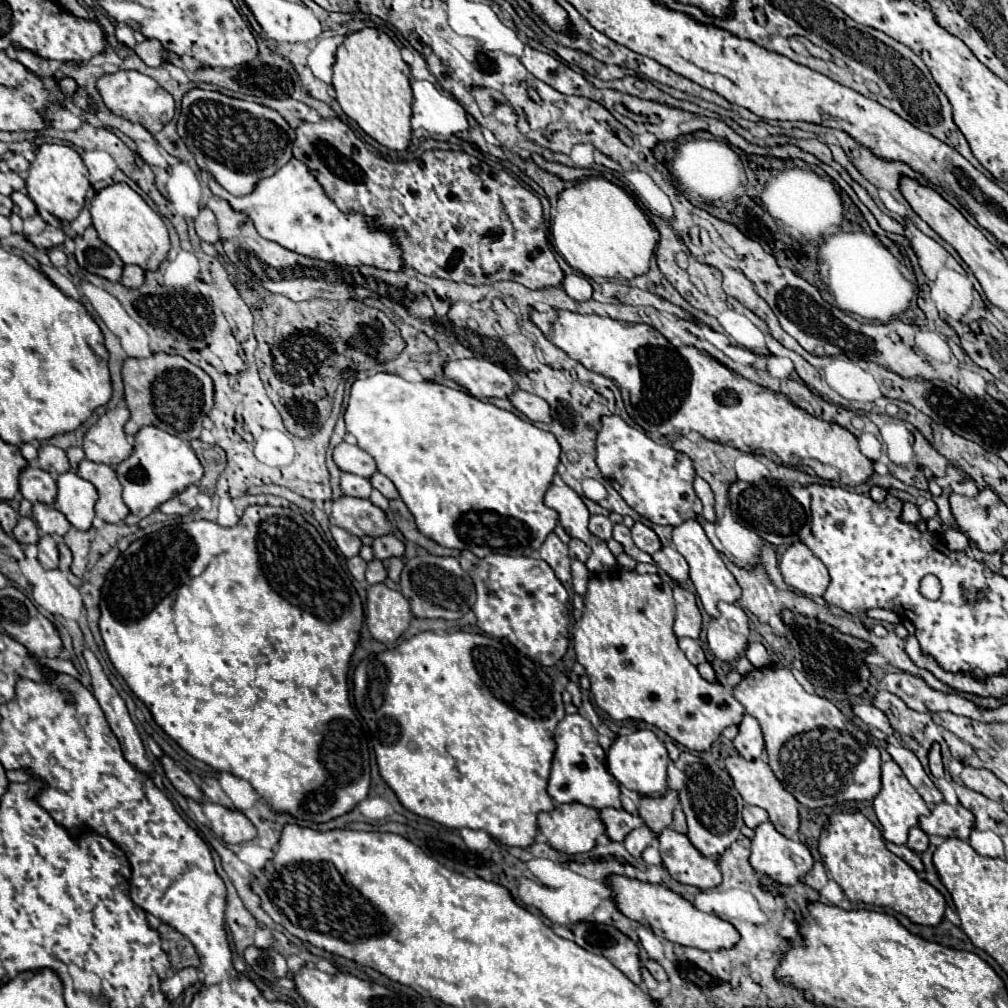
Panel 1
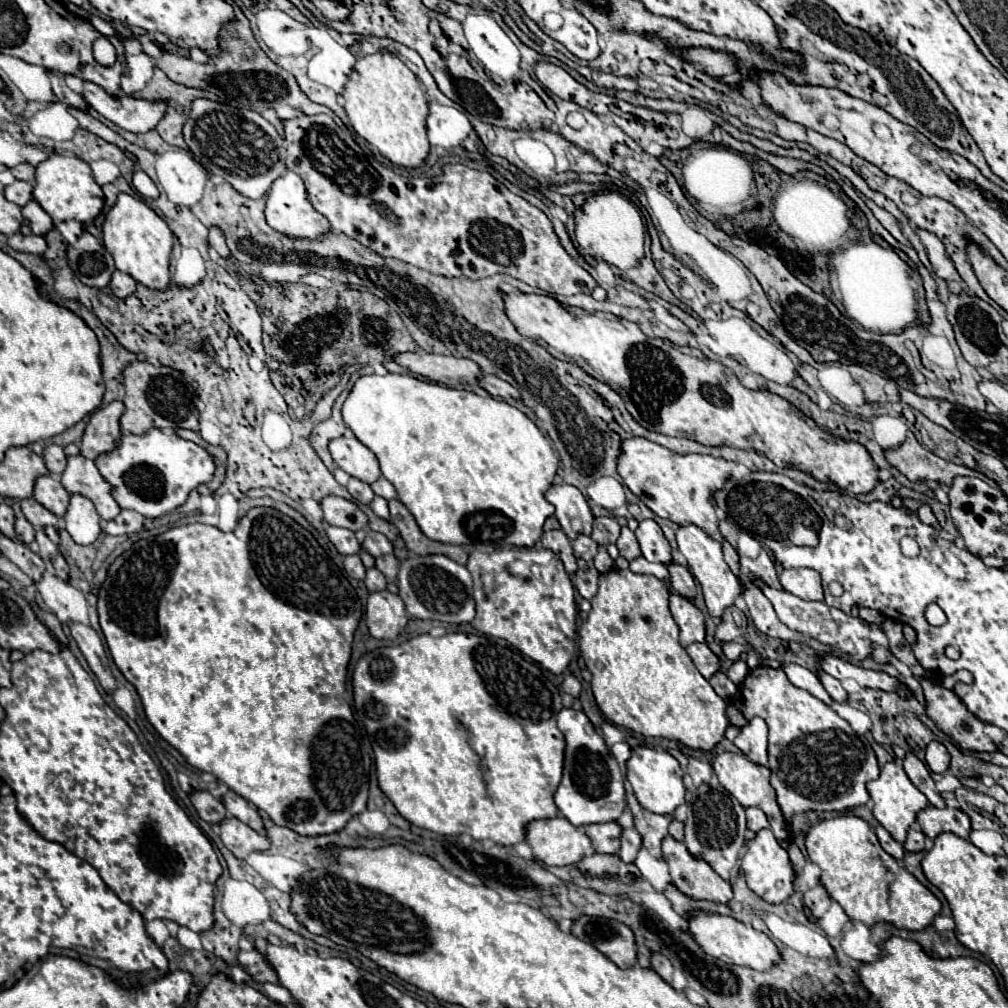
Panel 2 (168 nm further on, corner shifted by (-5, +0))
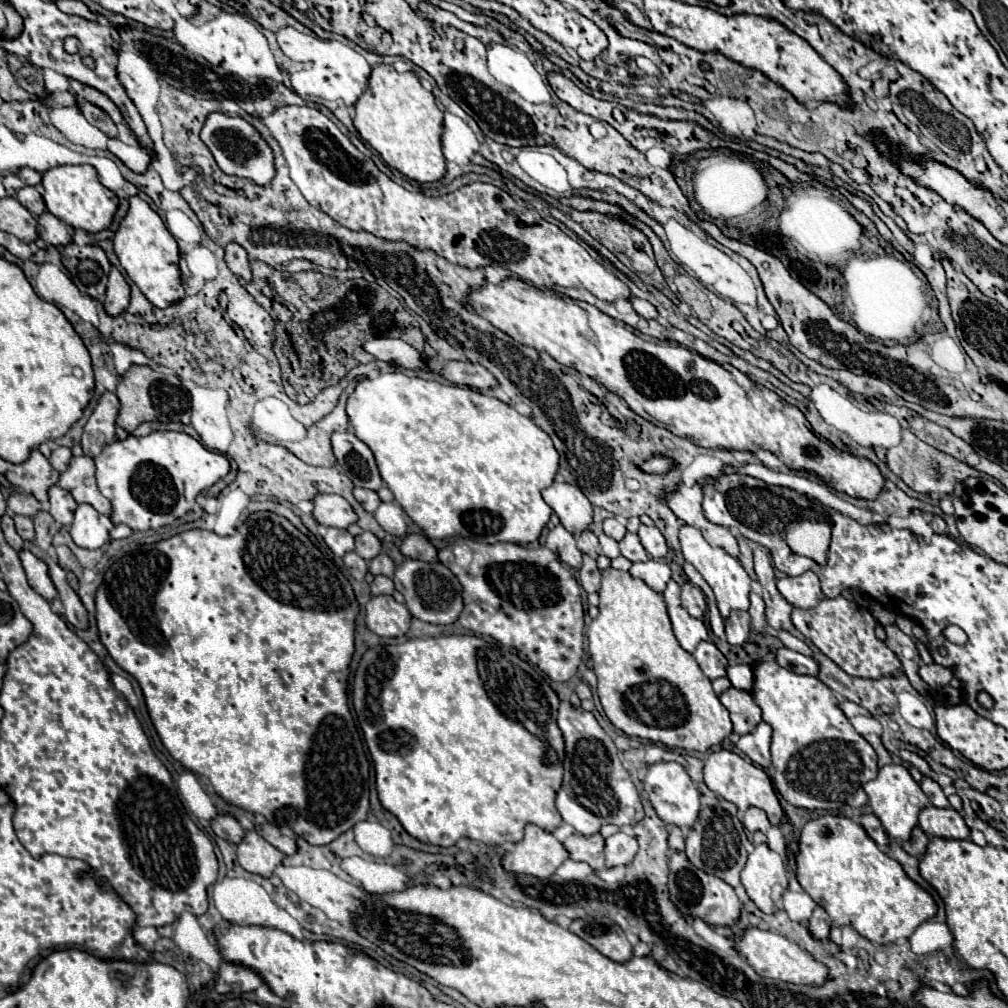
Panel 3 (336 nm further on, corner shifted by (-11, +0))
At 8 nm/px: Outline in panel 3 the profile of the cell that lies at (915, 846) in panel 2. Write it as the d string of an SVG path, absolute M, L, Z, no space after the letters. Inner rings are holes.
M916 826L916 828L912 830L910 840L908 840L908 842L904 842L904 846L902 846L902 848L904 848L910 856L920 858L920 856L926 852L926 846L928 846L928 836L924 834L924 830L922 830L920 826Z

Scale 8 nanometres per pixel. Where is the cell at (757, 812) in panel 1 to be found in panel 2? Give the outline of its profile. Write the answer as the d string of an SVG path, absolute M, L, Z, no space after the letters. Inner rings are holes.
M750 806L750 808L746 808L746 826L748 826L750 830L758 832L758 830L768 828L770 824L768 824L768 820L766 820L766 814L764 814L760 808Z

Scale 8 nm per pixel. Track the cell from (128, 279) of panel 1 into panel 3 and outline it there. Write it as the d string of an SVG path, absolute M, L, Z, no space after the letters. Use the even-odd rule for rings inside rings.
M112 266L110 270L110 282L108 282L108 288L106 288L106 300L104 300L104 310L110 314L110 316L118 316L122 314L128 304L130 304L130 286L128 282L124 280L124 276L120 274L118 268Z

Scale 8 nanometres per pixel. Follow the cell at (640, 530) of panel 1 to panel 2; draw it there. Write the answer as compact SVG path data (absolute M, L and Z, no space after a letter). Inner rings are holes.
M642 520L640 526L636 528L636 538L638 538L638 544L640 544L642 556L646 560L662 562L662 564L672 562L670 544L668 544L660 526L654 520Z

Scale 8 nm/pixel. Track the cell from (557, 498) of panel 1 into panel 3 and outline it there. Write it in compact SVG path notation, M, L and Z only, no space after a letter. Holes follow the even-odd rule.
M554 482L542 490L542 498L572 536L578 538L592 524L592 504L580 488L566 482Z

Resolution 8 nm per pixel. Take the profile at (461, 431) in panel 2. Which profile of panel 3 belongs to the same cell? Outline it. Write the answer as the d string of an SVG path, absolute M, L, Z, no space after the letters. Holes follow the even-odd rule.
M390 372L390 374L380 374L378 378L370 380L364 378L358 382L356 390L348 396L346 412L350 418L350 424L354 426L356 436L374 452L378 470L382 480L388 484L392 490L396 502L406 510L406 514L424 530L428 538L450 538L450 536L466 536L466 538L476 538L484 542L514 542L514 544L530 544L536 542L542 528L552 516L552 508L542 500L540 492L554 482L554 476L558 472L558 452L550 440L550 436L538 428L532 418L526 418L518 414L512 406L504 404L498 398L484 396L478 390L472 388L462 388L456 384L438 384L430 380L422 380L418 376L406 376L402 372Z

